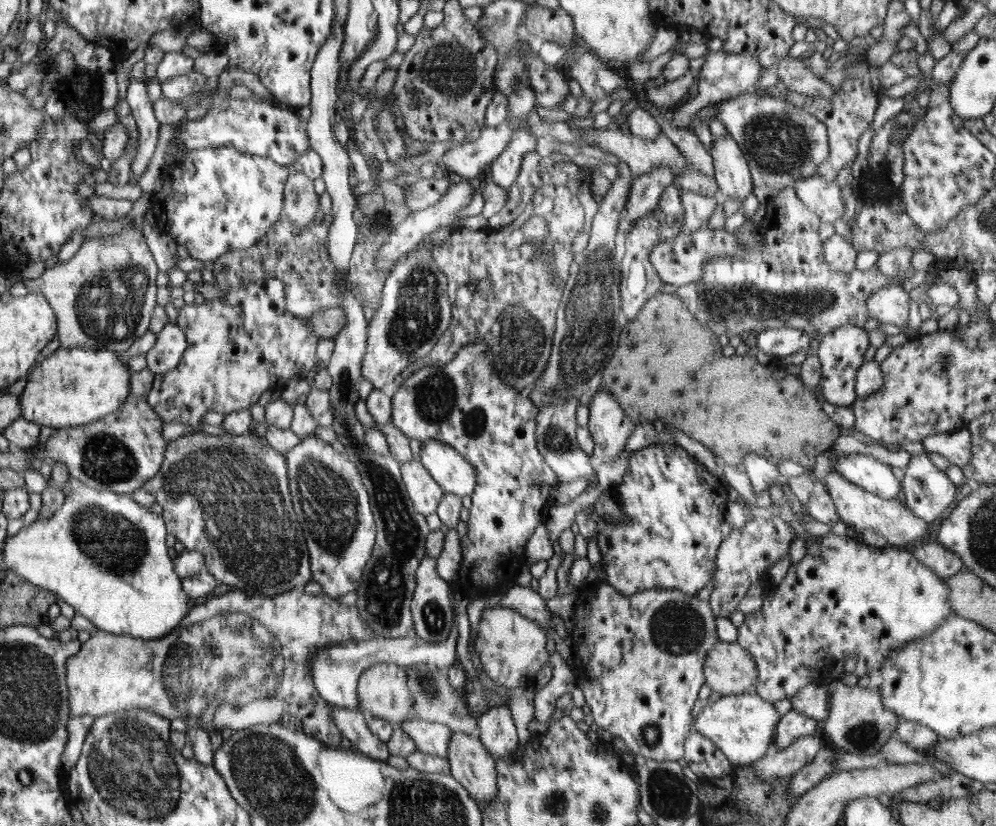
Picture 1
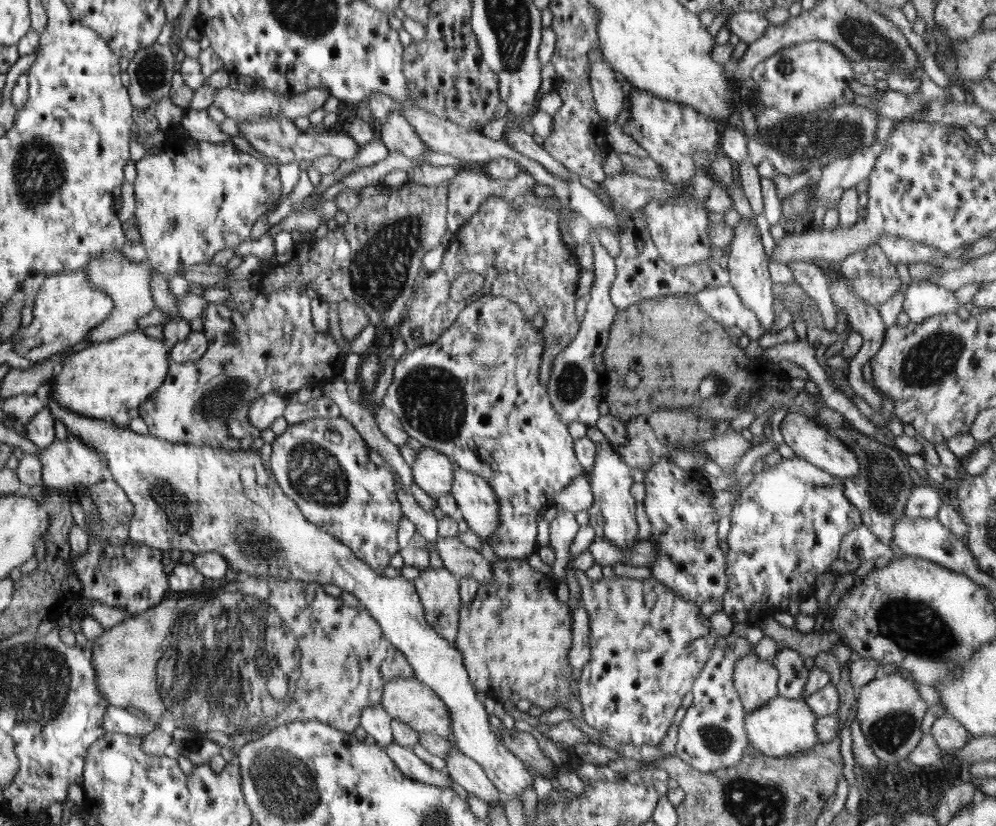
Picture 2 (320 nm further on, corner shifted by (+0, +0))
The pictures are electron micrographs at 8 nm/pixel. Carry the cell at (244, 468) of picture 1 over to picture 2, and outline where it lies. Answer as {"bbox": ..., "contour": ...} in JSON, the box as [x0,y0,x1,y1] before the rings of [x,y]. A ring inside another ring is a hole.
{"bbox":[37,378,533,798],"contour":[[[54,378],[46,381],[39,388],[37,395],[42,395],[45,406],[49,411],[64,423],[69,434],[75,434],[84,444],[91,446],[99,452],[108,465],[109,476],[119,483],[125,493],[133,501],[136,516],[130,521],[129,538],[133,542],[141,542],[146,546],[161,551],[176,548],[182,552],[195,554],[214,551],[221,554],[229,564],[231,576],[246,572],[248,576],[272,575],[284,581],[288,579],[304,582],[321,582],[322,584],[336,584],[345,595],[354,597],[380,623],[385,637],[405,657],[413,668],[414,678],[427,685],[441,696],[442,702],[449,708],[452,727],[452,741],[460,751],[470,758],[476,759],[484,768],[485,773],[493,781],[503,797],[514,798],[523,795],[523,792],[533,786],[533,775],[528,773],[526,767],[517,755],[510,752],[503,744],[498,742],[496,734],[488,720],[488,712],[478,702],[473,684],[468,684],[468,671],[462,664],[462,653],[450,646],[449,639],[442,638],[434,627],[429,625],[425,617],[425,605],[417,593],[413,581],[404,577],[389,578],[379,575],[370,565],[352,552],[352,548],[341,543],[334,535],[328,534],[321,527],[311,523],[277,482],[270,461],[262,458],[257,451],[220,450],[211,446],[175,445],[166,439],[152,435],[137,434],[132,429],[119,429],[112,422],[105,419],[95,419],[82,416],[65,409],[56,399],[50,396],[50,386]],[[246,470],[256,471],[256,486],[246,482]]]}

